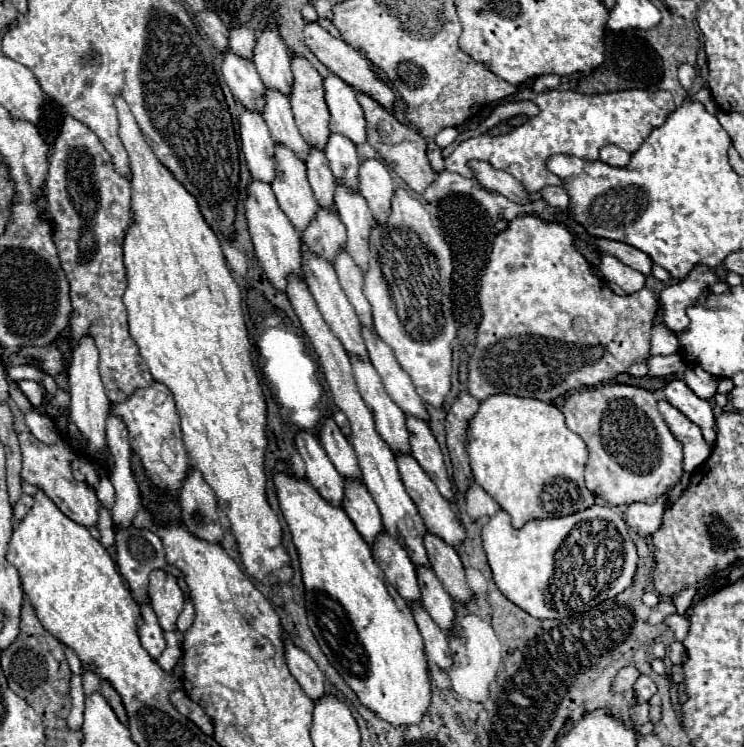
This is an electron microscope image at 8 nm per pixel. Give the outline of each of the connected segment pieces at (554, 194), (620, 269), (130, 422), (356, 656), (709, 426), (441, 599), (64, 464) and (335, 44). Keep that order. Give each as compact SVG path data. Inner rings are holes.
M551 185L551 187L543 187L541 197L543 197L549 205L553 205L553 207L567 209L569 197L567 197L567 193L565 193L565 189L563 189L563 187L555 187L555 185Z
M601 255L601 257L603 259L599 263L599 271L601 271L601 275L603 275L605 281L611 281L611 283L619 285L627 293L635 293L635 291L643 289L645 275L641 275L639 271L627 267L625 263L621 263L613 255Z
M157 381L145 389L135 389L131 397L127 397L123 403L115 407L115 415L125 421L129 429L131 447L141 457L147 477L157 487L167 487L173 495L177 495L175 491L181 487L181 481L189 471L189 457L181 439L179 415L171 391Z
M275 473L273 483L277 489L279 507L299 553L309 627L321 651L347 681L347 685L357 693L361 705L369 707L373 713L395 727L419 723L429 707L431 683L427 675L423 639L413 621L409 603L403 603L403 597L387 583L383 571L373 561L371 547L359 535L343 507L325 501L307 479L299 479L287 473Z
M675 379L665 389L665 399L677 407L687 419L691 419L703 431L705 443L713 449L715 447L715 419L709 401L699 399L683 381Z
M417 567L417 579L419 579L423 607L429 611L429 615L441 629L451 629L455 619L451 595L439 583L431 567Z
M19 433L19 443L21 443L21 453L23 453L23 469L21 477L23 481L39 487L45 491L45 495L65 513L71 521L83 525L83 527L93 527L99 521L99 499L93 489L87 487L87 483L77 481L71 475L71 461L75 459L73 449L67 445L67 441L57 441L55 445L45 445L37 441L31 433Z
M307 23L303 35L305 35L305 45L311 49L311 53L313 53L331 73L339 75L339 77L341 77L345 83L349 83L355 91L373 97L383 109L387 109L387 111L393 111L393 109L395 109L395 101L397 101L395 91L393 91L387 83L383 83L383 81L377 77L377 73L373 71L371 61L369 61L365 55L361 55L361 53L359 53L357 49L353 49L351 45L347 45L343 39L337 39L337 37L329 35L319 23Z

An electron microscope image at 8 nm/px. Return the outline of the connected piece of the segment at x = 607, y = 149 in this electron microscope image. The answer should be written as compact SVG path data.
M605 145L601 149L601 155L599 159L607 165L613 165L613 167L625 167L631 159L631 155L627 151L623 151L621 147L615 147L615 145Z

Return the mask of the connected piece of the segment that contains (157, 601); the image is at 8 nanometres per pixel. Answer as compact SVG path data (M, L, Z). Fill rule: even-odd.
M155 569L149 575L149 599L159 617L163 631L173 631L175 621L185 605L185 595L177 585L177 577L163 569Z

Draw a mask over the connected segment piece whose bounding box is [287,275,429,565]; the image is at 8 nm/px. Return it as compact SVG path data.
M287 275L287 297L301 321L303 331L307 333L307 337L311 339L311 345L315 347L317 355L319 355L319 363L323 367L325 379L329 383L331 389L331 397L333 403L347 415L349 423L351 423L351 445L357 453L359 459L359 469L361 469L361 479L367 485L373 501L379 507L379 513L383 517L383 527L389 535L393 535L411 555L411 561L415 565L429 565L427 561L427 553L423 547L423 535L425 535L425 525L423 519L419 517L419 511L415 507L415 503L411 501L411 497L407 495L399 471L397 471L397 463L395 463L395 455L393 451L387 447L387 443L381 439L381 435L375 429L375 421L373 415L369 411L369 407L365 405L365 401L361 399L357 385L355 385L355 377L353 377L353 369L347 357L347 351L343 349L343 345L339 343L339 339L333 335L331 327L327 327L307 283L303 279L299 279L297 275Z

